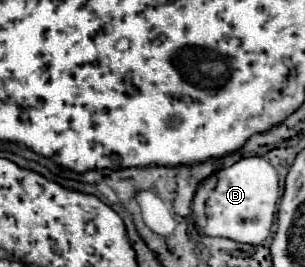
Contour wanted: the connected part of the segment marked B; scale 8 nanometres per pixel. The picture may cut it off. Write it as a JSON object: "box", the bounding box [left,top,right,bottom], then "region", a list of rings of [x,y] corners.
{"box":[192,158,278,244],"region":[[[242,158],[236,164],[216,172],[200,184],[200,190],[192,202],[194,222],[202,234],[222,236],[244,244],[260,244],[269,236],[278,202],[278,172],[276,168],[260,158]]]}

